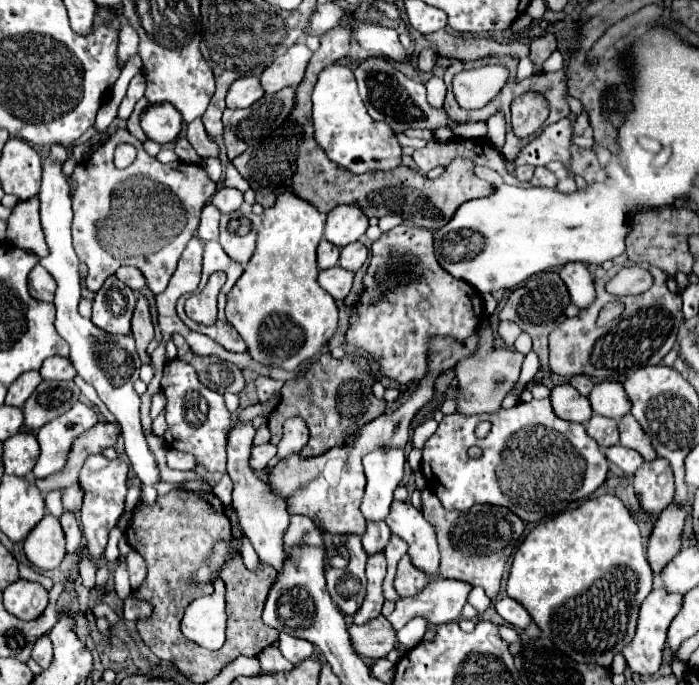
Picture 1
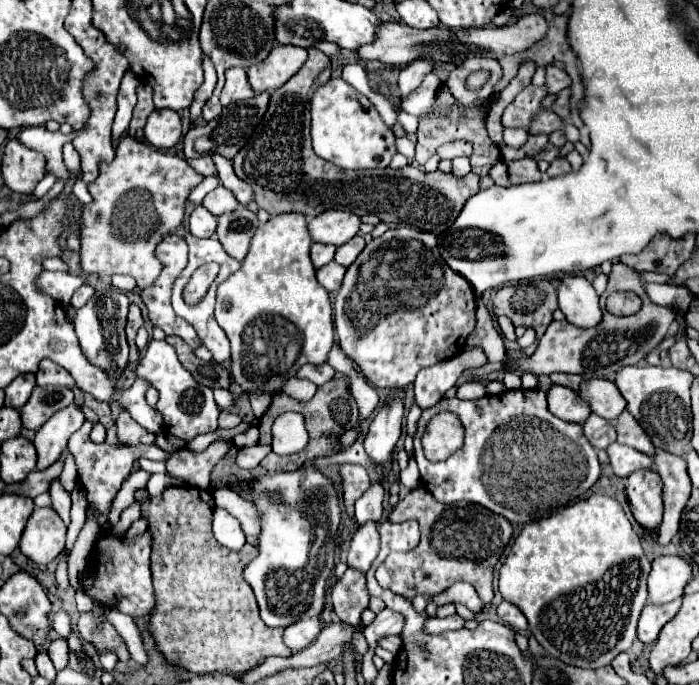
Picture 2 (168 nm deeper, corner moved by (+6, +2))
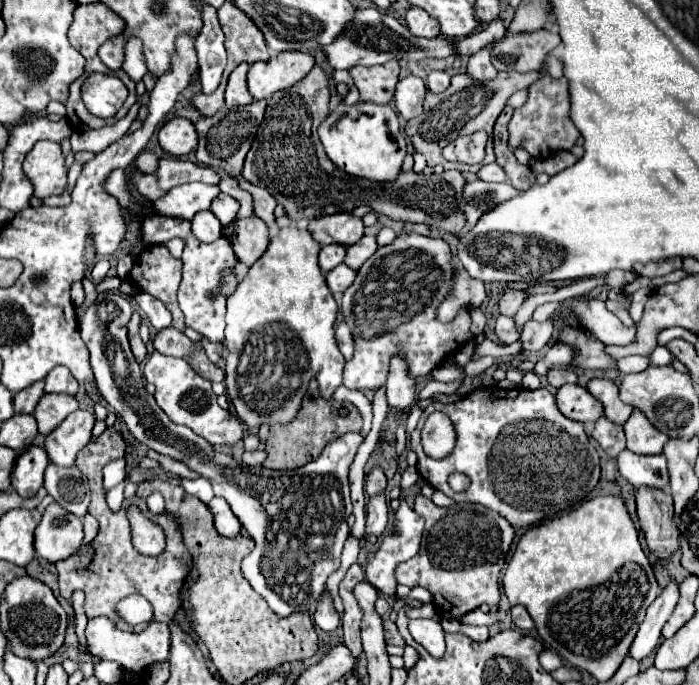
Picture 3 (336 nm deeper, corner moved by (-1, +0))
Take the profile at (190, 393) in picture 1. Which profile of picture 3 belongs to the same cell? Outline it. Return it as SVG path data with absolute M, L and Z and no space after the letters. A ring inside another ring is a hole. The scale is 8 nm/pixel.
M153 352L147 362L145 362L145 370L143 376L147 382L155 384L157 392L155 392L155 400L159 404L159 408L175 422L175 424L183 424L187 428L191 428L197 436L205 438L209 444L237 444L243 438L243 430L245 424L229 414L227 410L223 410L217 404L217 396L211 388L211 382L207 382L205 378L201 378L185 360L175 358L175 356L165 356L161 352Z

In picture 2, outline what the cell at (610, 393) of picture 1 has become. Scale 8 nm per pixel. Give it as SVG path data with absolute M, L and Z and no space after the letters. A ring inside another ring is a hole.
M606 378L584 380L580 384L578 394L580 394L580 398L584 402L590 404L594 414L598 414L598 416L602 416L602 418L606 418L610 422L616 422L616 418L626 408L624 396L618 392L616 384L606 380Z

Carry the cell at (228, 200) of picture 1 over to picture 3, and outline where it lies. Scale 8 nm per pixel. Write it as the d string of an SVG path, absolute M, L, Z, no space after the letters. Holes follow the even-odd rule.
M219 194L215 200L213 200L213 204L211 204L211 212L219 218L219 222L223 224L223 226L227 226L229 222L233 222L235 220L235 214L239 212L239 202L235 200L235 198L231 198L229 194Z

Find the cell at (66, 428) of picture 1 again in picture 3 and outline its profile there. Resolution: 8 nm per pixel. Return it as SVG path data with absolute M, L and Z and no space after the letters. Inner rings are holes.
M81 408L71 412L45 438L45 450L49 454L49 460L59 466L73 466L77 452L85 448L91 438L93 424L95 424L95 416L91 412Z

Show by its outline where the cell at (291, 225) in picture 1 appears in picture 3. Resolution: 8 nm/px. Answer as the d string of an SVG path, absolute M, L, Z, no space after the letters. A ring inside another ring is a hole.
M297 226L281 228L275 238L271 238L265 254L249 268L247 276L239 282L237 290L227 298L227 328L225 328L225 348L227 348L227 368L225 368L225 384L227 394L237 410L237 416L251 428L259 428L263 422L289 422L293 420L303 394L307 392L307 384L317 374L319 390L323 398L331 398L333 390L341 384L341 374L345 360L335 346L333 326L337 318L337 302L327 288L325 274L317 264L321 244L315 242L309 230L301 230Z

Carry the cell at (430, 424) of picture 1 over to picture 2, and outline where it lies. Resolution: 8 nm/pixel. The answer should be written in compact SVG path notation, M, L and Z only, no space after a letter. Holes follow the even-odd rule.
M466 346L462 354L438 362L430 368L424 368L414 382L414 392L416 392L416 402L420 404L420 408L428 408L434 406L438 400L442 400L442 396L458 382L458 378L470 370L470 368L480 368L486 366L488 358L484 354L482 348L478 346Z

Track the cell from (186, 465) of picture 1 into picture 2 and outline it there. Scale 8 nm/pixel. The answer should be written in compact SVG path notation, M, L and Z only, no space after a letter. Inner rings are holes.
M86 420L82 424L80 430L74 432L74 436L70 438L70 444L68 444L68 450L74 454L76 458L76 466L78 466L78 474L82 478L82 484L86 486L88 490L88 502L90 506L96 510L96 514L104 514L110 510L112 506L112 500L116 496L116 492L120 490L120 484L130 476L130 470L132 470L132 464L142 458L142 454L150 454L152 460L166 460L166 456L170 456L170 452L164 452L160 450L158 446L154 444L144 444L144 446L110 446L110 444L92 444L92 440L88 438L90 436L90 430L92 430L92 422Z

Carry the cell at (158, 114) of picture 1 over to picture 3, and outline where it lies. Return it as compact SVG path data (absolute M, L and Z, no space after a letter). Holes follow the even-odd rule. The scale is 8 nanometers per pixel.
M171 118L159 130L159 144L171 156L185 156L197 146L197 132L191 120Z

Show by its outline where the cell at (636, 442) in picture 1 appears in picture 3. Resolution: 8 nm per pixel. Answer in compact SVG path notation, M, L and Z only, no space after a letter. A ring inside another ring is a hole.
M633 410L623 428L627 436L627 448L635 454L661 454L669 440L639 410Z

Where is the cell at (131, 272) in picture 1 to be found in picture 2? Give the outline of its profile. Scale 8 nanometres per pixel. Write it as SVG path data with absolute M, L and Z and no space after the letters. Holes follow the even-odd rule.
M112 276L112 286L122 292L128 292L132 290L132 286L136 286L136 280L132 280L132 276Z

